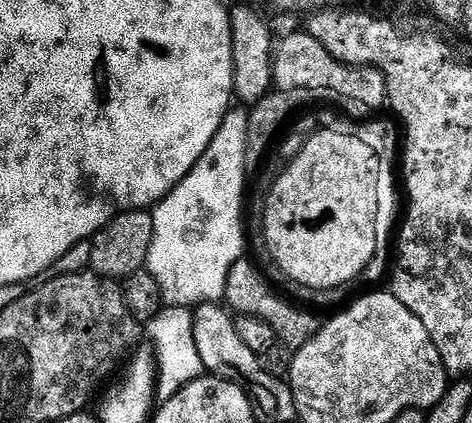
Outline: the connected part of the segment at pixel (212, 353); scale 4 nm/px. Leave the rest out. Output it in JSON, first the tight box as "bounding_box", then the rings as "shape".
{"bounding_box":[192,303,291,401],"shape":[[[200,303],[198,307],[194,308],[193,315],[195,317],[192,322],[192,333],[195,335],[197,353],[200,354],[203,366],[208,372],[232,371],[237,375],[235,377],[244,384],[253,383],[255,386],[261,387],[267,394],[266,398],[271,401],[291,394],[290,386],[285,385],[282,378],[275,378],[267,372],[261,355],[245,345],[245,341],[241,339],[235,328],[232,312],[226,306],[219,303]]]}

